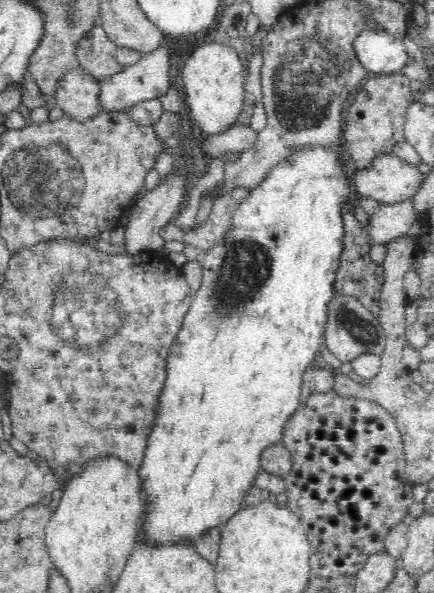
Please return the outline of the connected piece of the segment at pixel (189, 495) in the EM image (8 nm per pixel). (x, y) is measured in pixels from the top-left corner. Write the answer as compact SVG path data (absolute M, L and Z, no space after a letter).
M300 147L296 149L290 155L290 159L282 161L272 167L272 169L266 173L264 181L260 182L258 187L250 190L239 202L237 210L232 217L232 225L226 231L223 239L220 239L214 246L207 249L205 252L204 260L201 262L203 269L201 286L195 291L194 299L190 304L190 308L184 317L182 327L178 331L178 336L174 339L174 344L168 353L166 359L166 379L164 381L164 387L162 387L162 393L159 396L159 402L157 405L155 418L150 428L150 433L147 435L146 451L144 452L144 459L138 466L139 476L141 479L140 493L143 495L143 513L140 515L140 522L137 523L135 543L143 543L145 547L160 547L160 545L168 545L168 543L184 543L184 541L194 541L198 537L204 536L208 531L212 529L220 528L225 522L227 522L239 509L244 507L243 499L246 497L248 490L254 485L255 477L259 474L261 469L262 453L271 446L280 443L283 434L284 426L287 419L299 408L300 399L302 394L303 375L306 368L314 362L319 361L320 344L323 338L324 329L326 327L327 309L328 303L332 299L335 290L333 289L333 283L335 280L334 272L338 267L340 261L340 254L343 248L342 234L343 234L343 221L341 216L341 205L346 204L348 198L351 196L352 191L349 189L349 185L346 179L346 171L344 165L340 160L338 154L332 151L329 147Z

